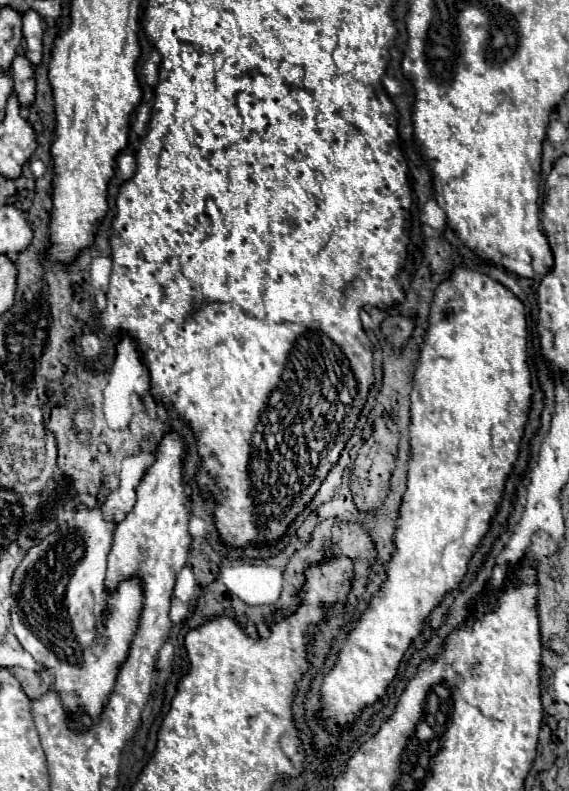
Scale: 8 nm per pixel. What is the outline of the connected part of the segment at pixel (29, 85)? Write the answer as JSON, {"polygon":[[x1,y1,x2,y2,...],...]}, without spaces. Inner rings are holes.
{"polygon":[[16,55,12,61,12,75,14,75,14,93,18,95,22,105,30,105,34,101,34,67,24,55]]}

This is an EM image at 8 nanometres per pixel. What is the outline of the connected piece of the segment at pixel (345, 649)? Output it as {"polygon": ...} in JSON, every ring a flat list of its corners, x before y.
{"polygon":[[454,269,454,273,450,275,450,279,446,279,444,283,438,285,434,301,432,301,432,309,430,309,430,327,424,339,424,349,420,351,420,359,418,359,418,367,416,367,416,375,414,375,414,389,410,393,410,413,412,413,412,425,410,425,410,445,412,445,412,461,410,461,410,469,408,469,408,491,404,495,404,503,400,507,400,519,396,521,396,553,390,557,390,561,386,563,386,573,388,579,382,585,382,589,376,593,376,597,370,601,370,607,366,609,366,613,360,617,360,623,356,625,354,631,350,631,348,641,342,645,340,653,338,653,338,663,336,667,324,675,322,681,322,725,338,735,340,727,344,727,346,723,350,723,362,707,374,703,376,699,380,699,386,693,388,683,394,679,398,663,404,655,404,651,408,649,410,641,420,633,424,619,428,617,428,613,442,601,444,593,450,589,456,589,466,573,466,565,474,553,474,549,480,545,484,533,488,531,490,519,496,513,496,507,500,503,502,497,502,489,504,489,504,481,512,471,512,465,516,461,518,455,518,445,520,445,520,437,524,431,524,423,528,419,528,411,530,411,530,395,532,395,532,387,530,387,530,371,526,365,526,313,524,313,524,305,498,281,490,279,488,275,480,273,480,271,472,271,472,269]]}

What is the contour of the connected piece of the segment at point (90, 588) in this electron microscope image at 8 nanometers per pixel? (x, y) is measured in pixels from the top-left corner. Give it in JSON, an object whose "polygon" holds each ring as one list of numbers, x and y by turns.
{"polygon":[[78,505,68,527,58,527,58,535,48,535,34,547,30,547,14,571,12,579,12,629,20,645,42,665,42,669,54,669,52,691,58,693,60,703,68,715,68,727,72,731,82,731,82,717,88,715,94,721,102,715,108,697,116,685,118,669,128,657,130,643,138,629,138,619,144,605,142,579,138,575,122,579,114,591,104,589,106,561,112,549,114,521,104,519,102,505]]}

